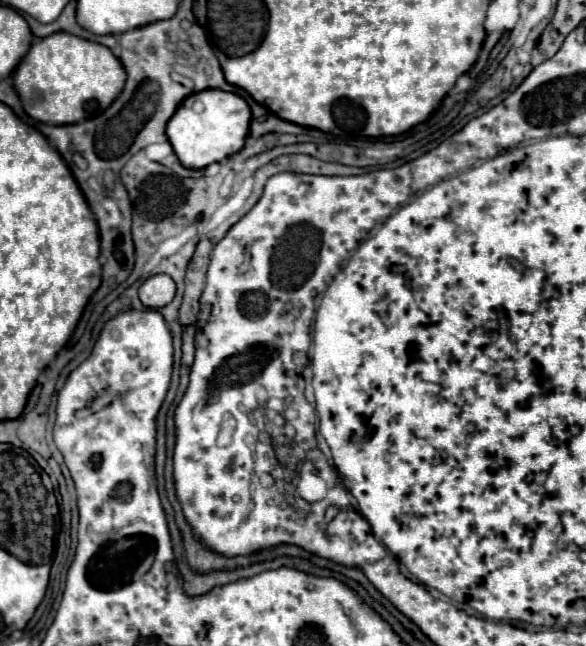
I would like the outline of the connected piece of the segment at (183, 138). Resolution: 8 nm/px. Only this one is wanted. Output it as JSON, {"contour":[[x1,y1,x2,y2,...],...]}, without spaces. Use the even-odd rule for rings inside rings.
{"contour":[[202,90,190,94,180,104,172,120,166,124,166,136,184,168,202,170,242,150,250,128,250,118,250,106,238,94,224,90]]}

